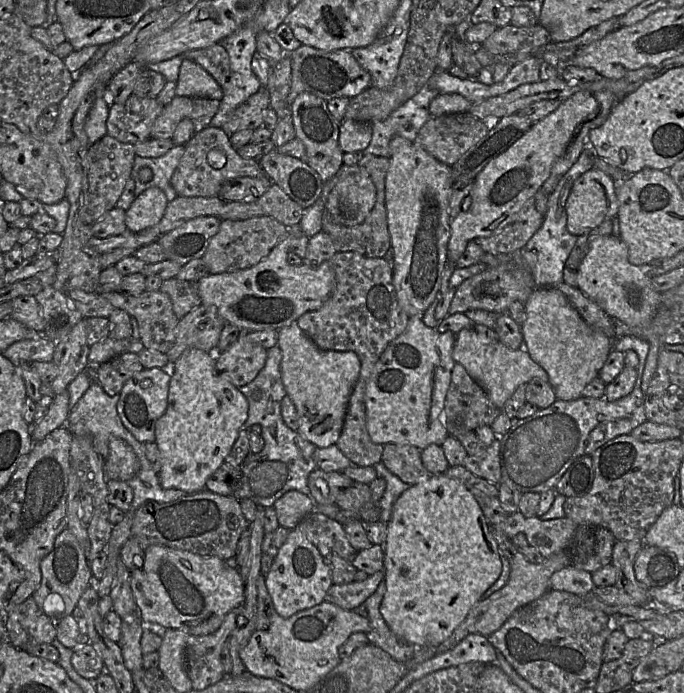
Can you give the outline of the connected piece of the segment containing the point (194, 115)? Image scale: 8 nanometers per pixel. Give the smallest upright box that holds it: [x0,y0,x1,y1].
[151,96,220,139]

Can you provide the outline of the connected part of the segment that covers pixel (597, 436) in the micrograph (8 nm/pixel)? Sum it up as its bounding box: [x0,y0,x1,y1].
[497,335,649,494]

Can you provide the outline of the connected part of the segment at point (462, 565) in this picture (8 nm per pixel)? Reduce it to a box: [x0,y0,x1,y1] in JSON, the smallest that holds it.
[380,473,502,647]

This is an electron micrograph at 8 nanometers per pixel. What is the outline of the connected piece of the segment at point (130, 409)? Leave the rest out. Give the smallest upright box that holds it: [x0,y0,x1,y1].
[117,369,171,443]

